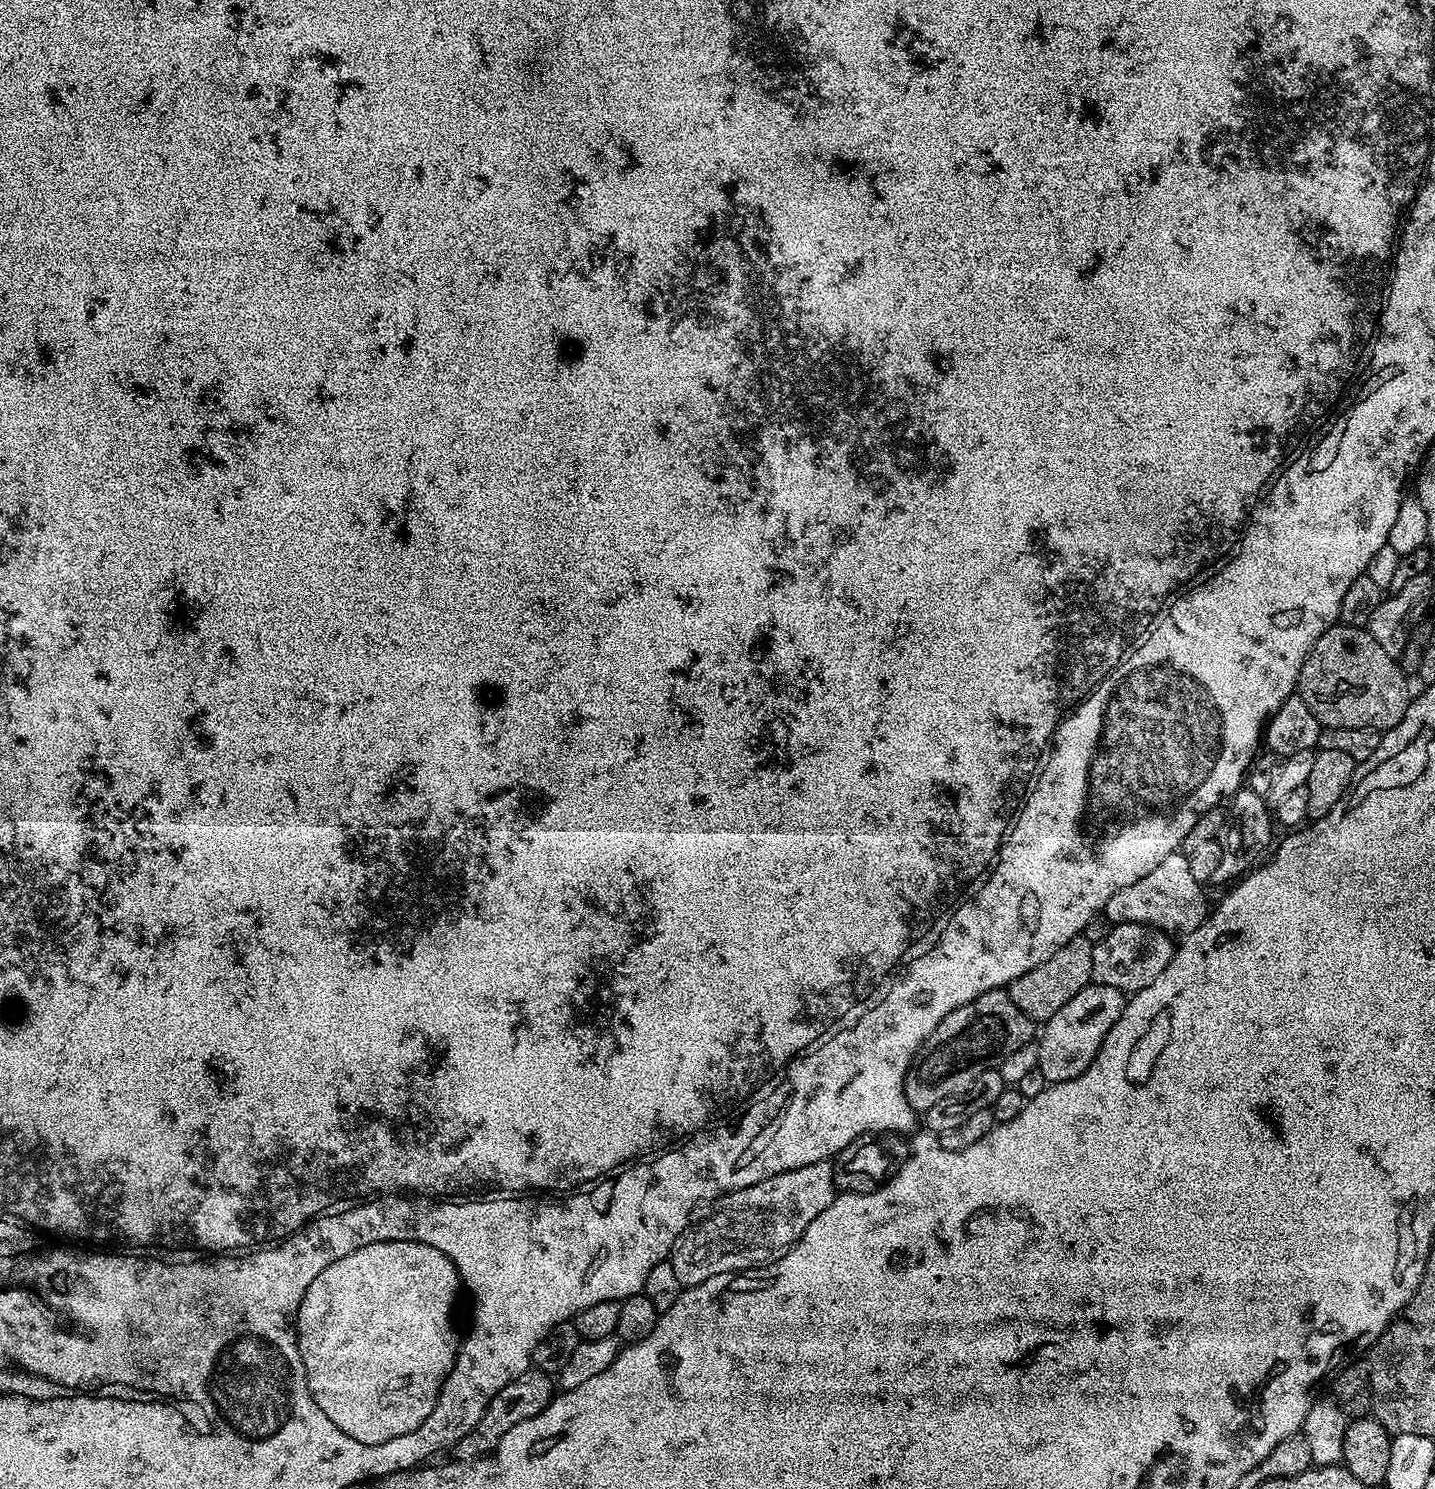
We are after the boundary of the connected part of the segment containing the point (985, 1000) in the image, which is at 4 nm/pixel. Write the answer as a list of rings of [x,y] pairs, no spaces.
[[[995,988],[966,1002],[966,1006],[958,1006],[958,1010],[946,1014],[946,1018],[938,1022],[934,1034],[930,1034],[930,1038],[926,1038],[924,1045],[916,1051],[916,1057],[912,1059],[912,1065],[908,1067],[908,1073],[904,1079],[906,1102],[910,1102],[915,1112],[924,1114],[935,1104],[940,1104],[951,1096],[963,1097],[968,1087],[978,1078],[978,1074],[999,1069],[1000,1063],[1010,1058],[1010,1054],[1014,1054],[1018,1046],[1033,1043],[1032,1028],[1034,1028],[1034,1021],[1022,1010],[1018,1010],[1018,1006],[1014,1006],[1014,1002],[1004,988]]]

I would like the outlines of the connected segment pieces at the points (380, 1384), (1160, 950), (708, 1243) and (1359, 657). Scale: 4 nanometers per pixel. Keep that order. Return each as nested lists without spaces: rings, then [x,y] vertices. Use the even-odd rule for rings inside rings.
[[[374,1242],[326,1266],[326,1270],[322,1270],[322,1274],[318,1274],[314,1282],[310,1282],[310,1290],[306,1290],[296,1315],[296,1345],[302,1358],[302,1366],[306,1370],[308,1389],[314,1402],[318,1402],[318,1410],[322,1410],[322,1414],[326,1414],[326,1418],[330,1418],[330,1422],[334,1422],[334,1426],[342,1430],[342,1434],[350,1434],[350,1438],[366,1442],[370,1446],[378,1446],[382,1442],[390,1442],[390,1438],[398,1438],[402,1434],[418,1430],[418,1426],[422,1426],[422,1422],[430,1418],[430,1410],[434,1410],[440,1397],[440,1388],[456,1365],[458,1336],[456,1340],[452,1315],[456,1312],[456,1299],[459,1298],[460,1292],[462,1296],[460,1275],[454,1262],[446,1258],[442,1250],[422,1242]]]
[[[1118,924],[1102,942],[1092,945],[1092,978],[1097,984],[1114,986],[1131,994],[1150,986],[1166,966],[1170,966],[1174,951],[1173,937],[1151,928],[1148,924]]]
[[[832,1160],[814,1162],[798,1170],[774,1174],[774,1178],[766,1178],[754,1186],[728,1192],[711,1201],[689,1223],[672,1248],[670,1262],[681,1286],[701,1284],[706,1278],[714,1278],[714,1274],[762,1268],[785,1256],[806,1226],[836,1199],[838,1193],[832,1166]]]
[[[1335,623],[1314,642],[1310,654],[1300,671],[1298,694],[1306,706],[1318,718],[1325,729],[1330,728],[1374,728],[1387,730],[1398,726],[1410,703],[1408,696],[1409,677],[1400,669],[1397,657],[1386,654],[1378,642],[1368,633],[1367,627],[1355,628],[1349,624]]]

